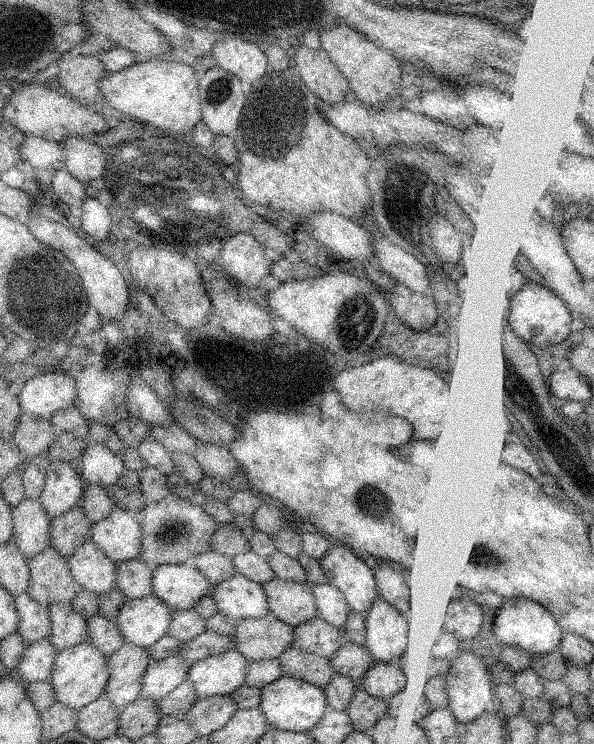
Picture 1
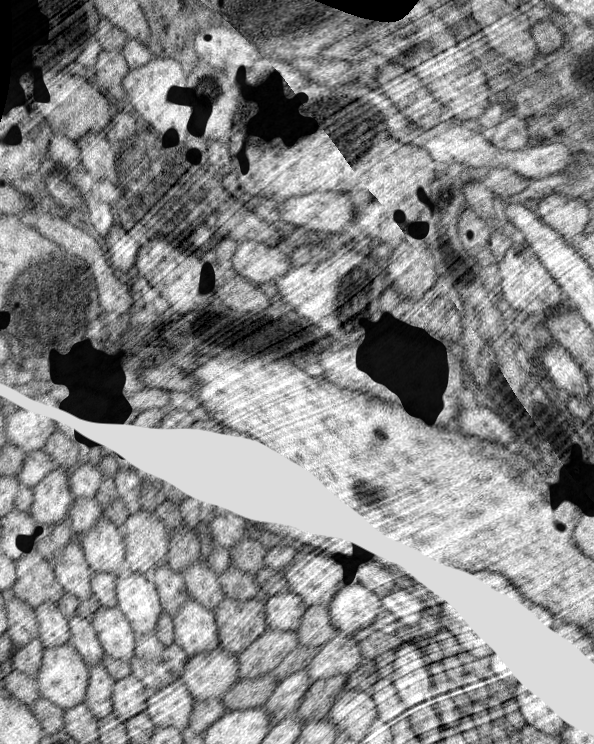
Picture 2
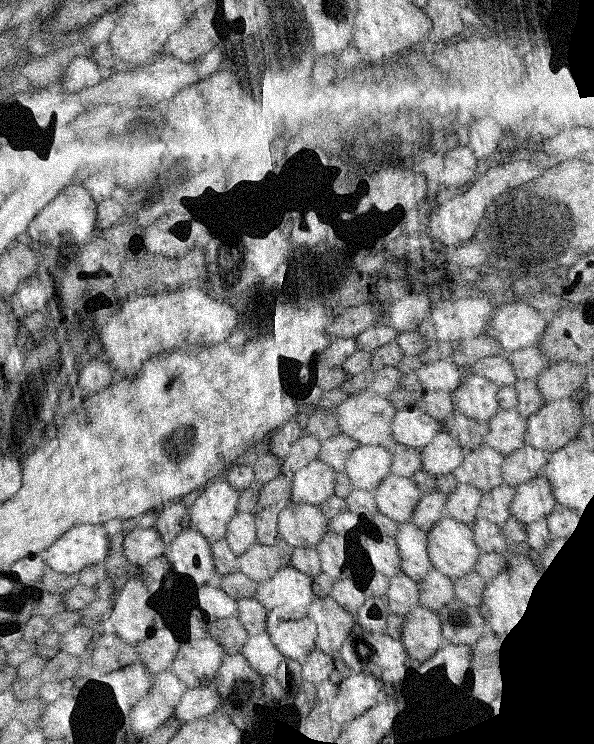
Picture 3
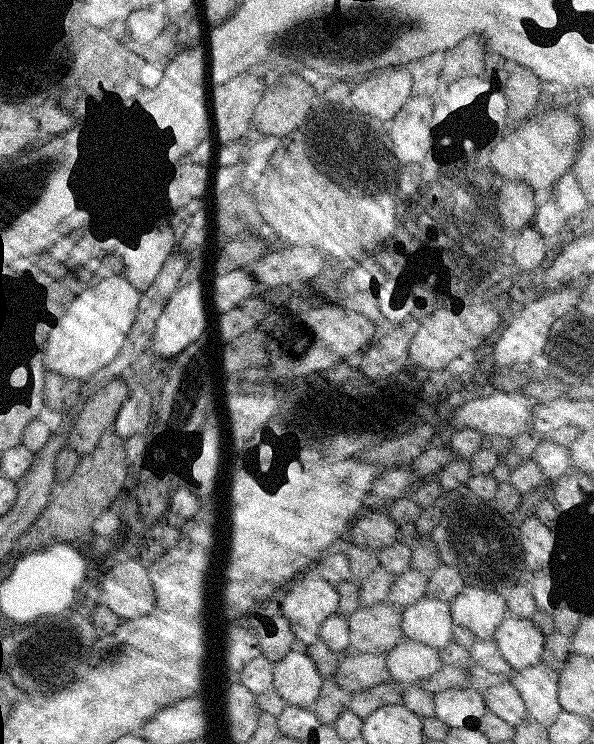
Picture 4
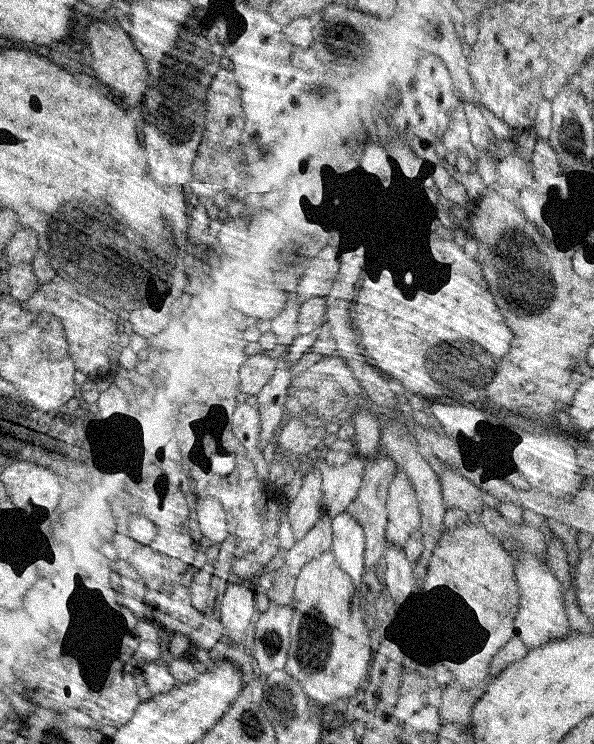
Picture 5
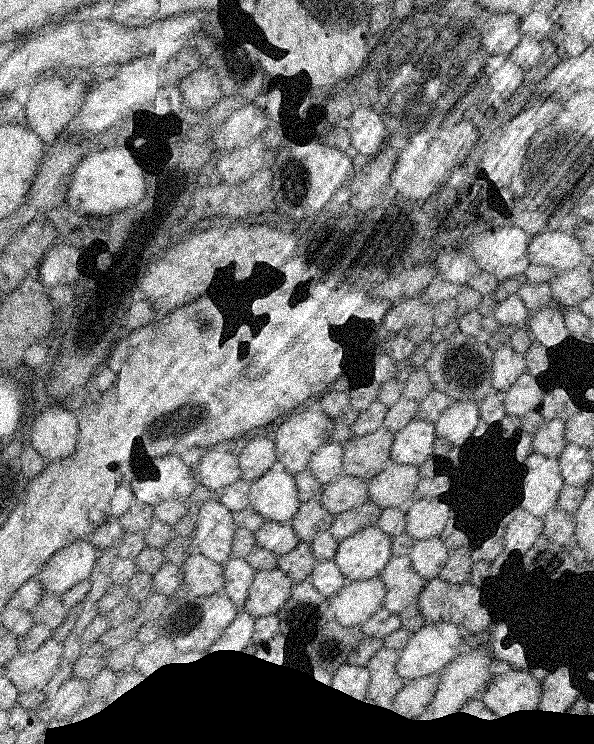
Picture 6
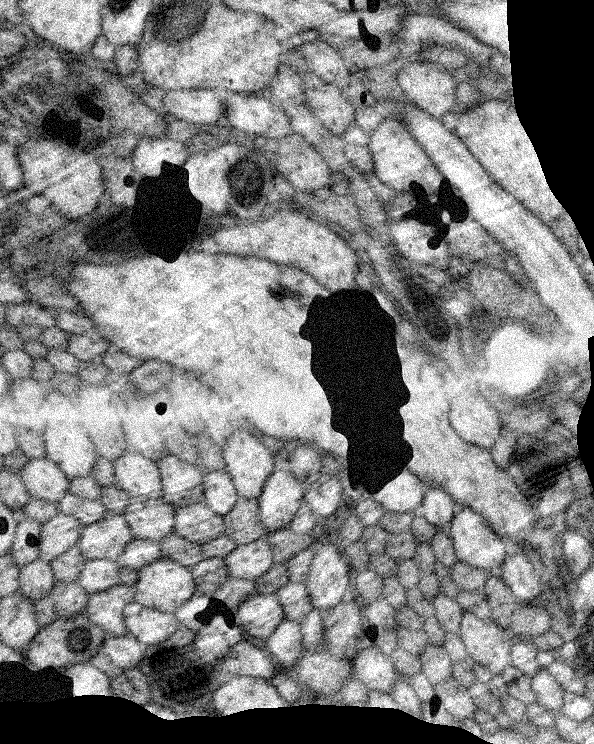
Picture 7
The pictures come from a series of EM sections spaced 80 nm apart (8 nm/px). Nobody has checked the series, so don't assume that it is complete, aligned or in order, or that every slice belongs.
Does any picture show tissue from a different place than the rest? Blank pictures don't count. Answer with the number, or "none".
5

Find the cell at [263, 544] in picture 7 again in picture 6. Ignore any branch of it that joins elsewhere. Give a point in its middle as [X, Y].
[277, 538]

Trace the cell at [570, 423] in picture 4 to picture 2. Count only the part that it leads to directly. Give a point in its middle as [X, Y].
[32, 428]

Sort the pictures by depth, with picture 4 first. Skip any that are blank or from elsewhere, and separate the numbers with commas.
4, 6, 1, 3, 2, 7

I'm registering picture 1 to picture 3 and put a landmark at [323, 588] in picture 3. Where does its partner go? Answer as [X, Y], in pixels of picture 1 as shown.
[243, 699]

